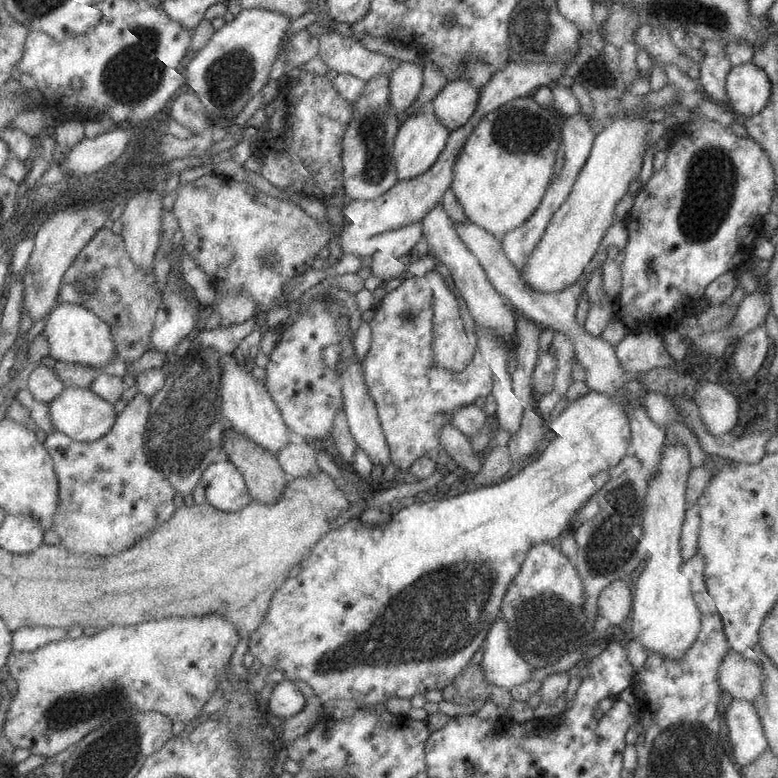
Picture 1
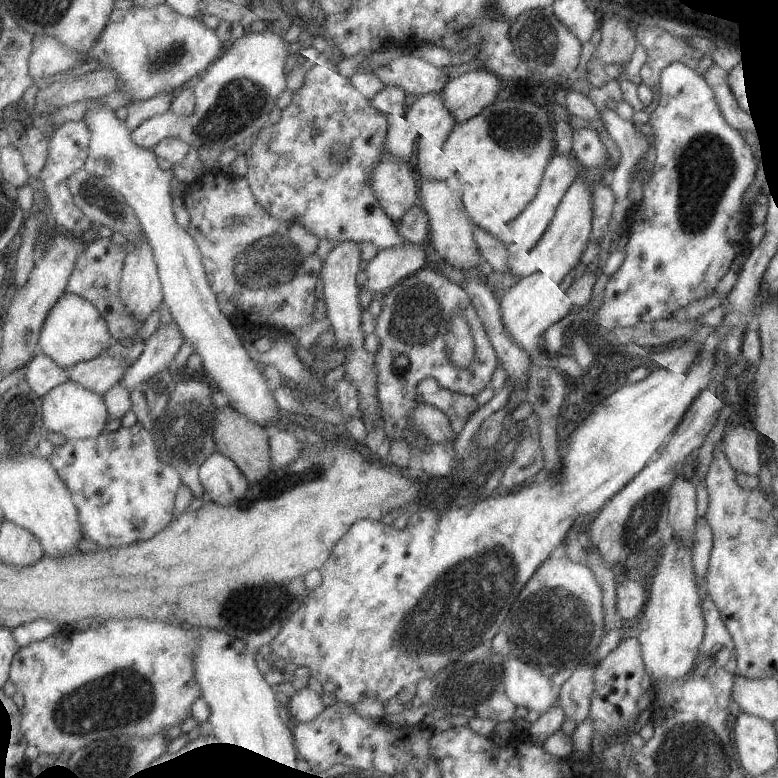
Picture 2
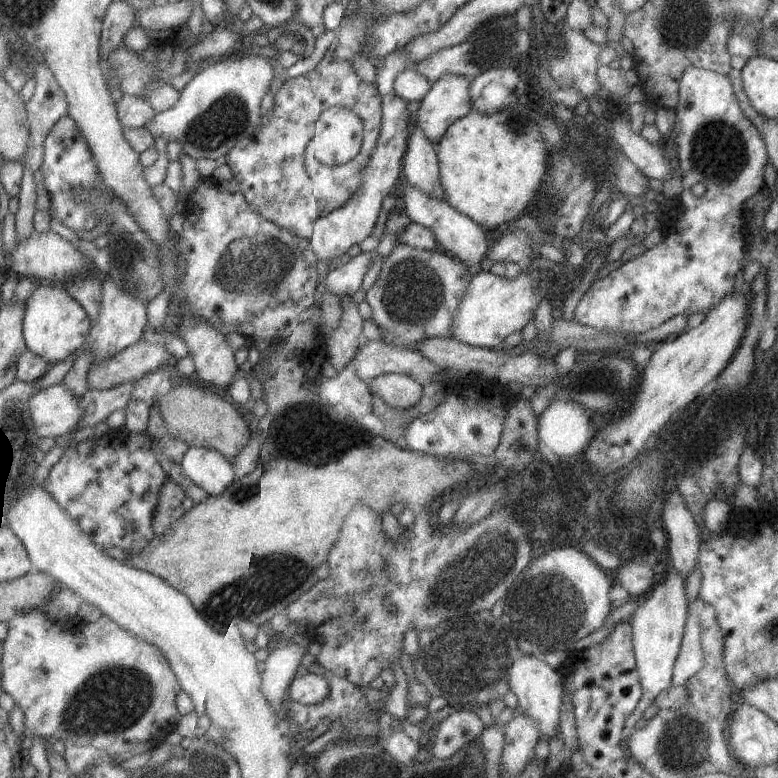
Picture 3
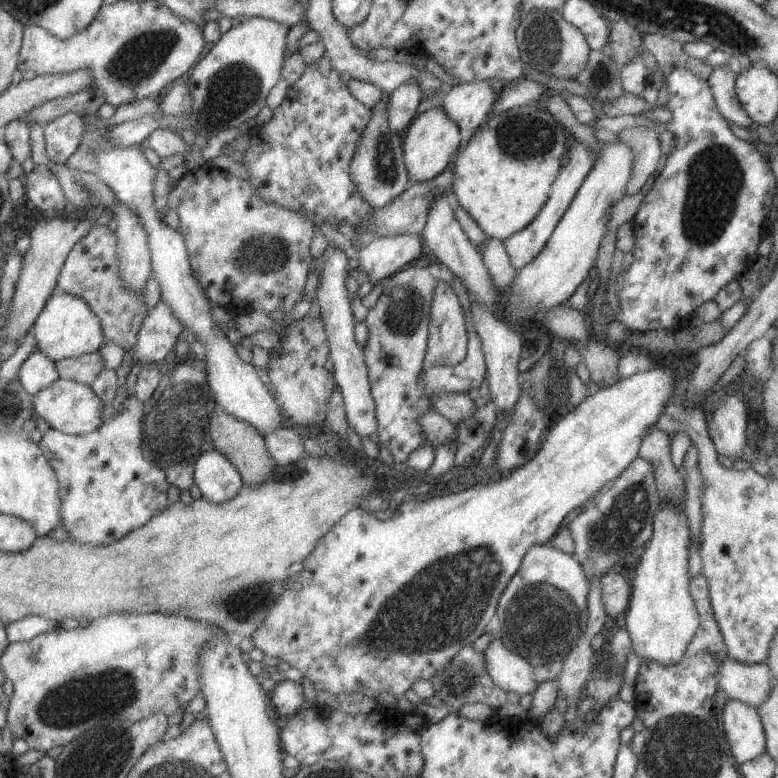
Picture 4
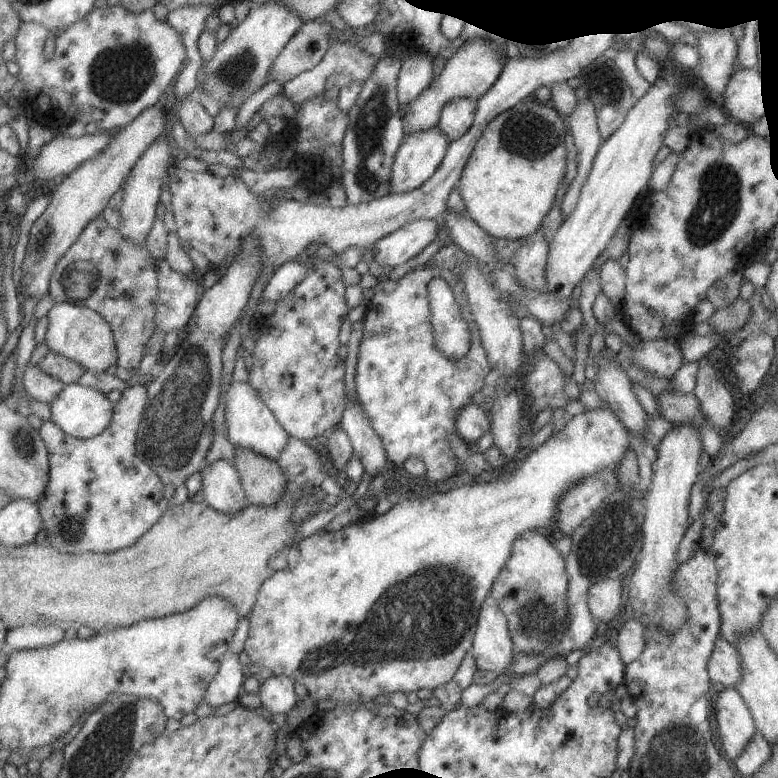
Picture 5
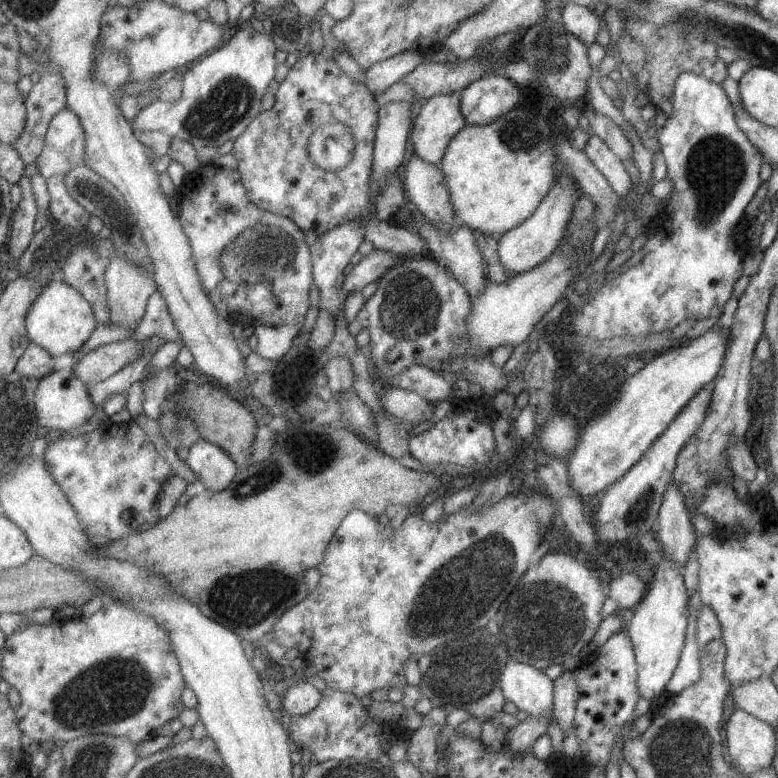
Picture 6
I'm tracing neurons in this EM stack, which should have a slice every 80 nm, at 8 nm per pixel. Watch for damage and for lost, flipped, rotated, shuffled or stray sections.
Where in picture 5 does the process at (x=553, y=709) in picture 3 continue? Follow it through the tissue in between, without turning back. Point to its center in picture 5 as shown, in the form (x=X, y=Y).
(x=491, y=646)

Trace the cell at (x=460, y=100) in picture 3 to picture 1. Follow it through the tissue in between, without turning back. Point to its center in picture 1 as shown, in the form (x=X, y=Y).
(x=421, y=137)

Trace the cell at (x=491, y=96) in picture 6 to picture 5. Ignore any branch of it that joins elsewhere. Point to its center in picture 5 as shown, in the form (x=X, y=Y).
(x=456, y=118)

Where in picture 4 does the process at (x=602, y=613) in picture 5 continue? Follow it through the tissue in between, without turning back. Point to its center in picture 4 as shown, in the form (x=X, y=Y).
(x=615, y=591)

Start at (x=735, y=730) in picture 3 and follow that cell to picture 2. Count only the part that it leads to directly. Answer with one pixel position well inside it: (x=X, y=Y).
(x=755, y=740)

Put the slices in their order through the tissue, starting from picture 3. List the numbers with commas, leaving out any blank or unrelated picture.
3, 6, 2, 4, 1, 5

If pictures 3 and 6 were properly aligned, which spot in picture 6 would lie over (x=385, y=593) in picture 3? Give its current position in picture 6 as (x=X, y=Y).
(x=383, y=603)

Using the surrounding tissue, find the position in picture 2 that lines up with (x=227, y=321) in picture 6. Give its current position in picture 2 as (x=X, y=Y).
(x=236, y=328)

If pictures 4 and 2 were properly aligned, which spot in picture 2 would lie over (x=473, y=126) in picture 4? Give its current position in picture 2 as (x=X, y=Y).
(x=464, y=119)

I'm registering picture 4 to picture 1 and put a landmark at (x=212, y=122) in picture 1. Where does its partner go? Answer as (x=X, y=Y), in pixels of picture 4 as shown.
(x=206, y=117)

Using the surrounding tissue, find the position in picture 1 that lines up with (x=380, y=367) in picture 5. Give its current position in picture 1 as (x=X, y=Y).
(x=386, y=372)

